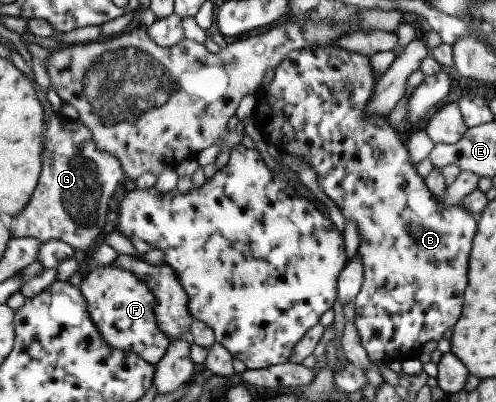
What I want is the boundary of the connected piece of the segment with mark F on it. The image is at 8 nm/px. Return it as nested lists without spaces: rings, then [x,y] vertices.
[[[110,263],[99,265],[95,271],[89,272],[86,278],[81,281],[81,290],[86,297],[91,317],[98,324],[103,337],[113,346],[125,351],[132,351],[139,354],[141,358],[149,363],[157,365],[165,357],[173,339],[169,339],[166,332],[158,323],[157,307],[158,298],[153,288],[144,281],[135,277],[135,273],[121,269],[119,264]]]

